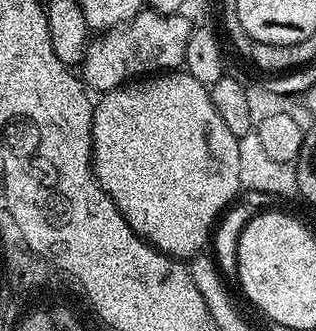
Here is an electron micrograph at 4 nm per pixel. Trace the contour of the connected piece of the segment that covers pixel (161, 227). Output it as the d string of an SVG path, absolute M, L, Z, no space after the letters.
M162 72L146 76L140 80L126 82L124 86L116 86L113 90L104 91L96 99L93 107L93 175L103 188L103 192L107 192L107 196L111 196L111 200L115 204L115 208L119 208L123 220L127 220L127 224L144 242L151 243L155 249L168 254L170 258L189 260L193 255L202 253L206 249L219 215L238 197L241 190L238 138L227 129L227 124L223 124L219 112L215 112L215 104L211 104L209 87L199 84L199 80L195 80L195 76L184 72Z

